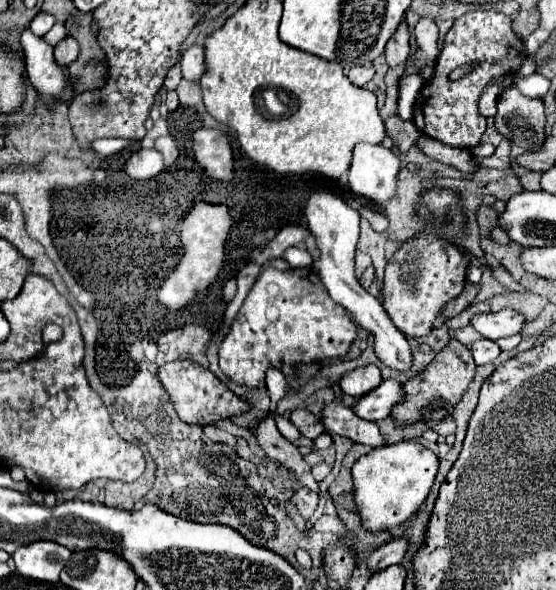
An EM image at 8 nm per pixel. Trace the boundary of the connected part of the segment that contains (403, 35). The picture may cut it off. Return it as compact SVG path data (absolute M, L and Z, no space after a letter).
M406 20L400 22L394 36L388 40L384 54L386 54L388 66L398 66L398 64L404 64L408 60L408 56L410 56L410 32L408 32Z

